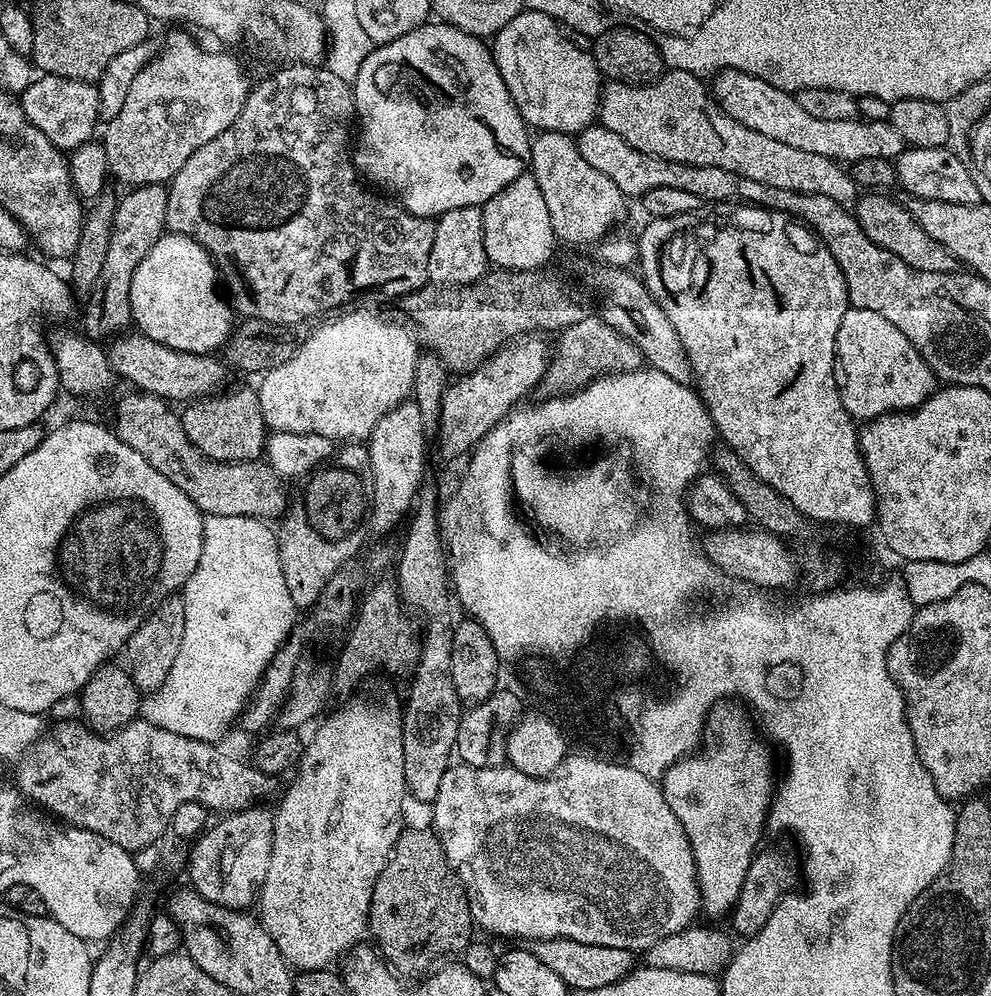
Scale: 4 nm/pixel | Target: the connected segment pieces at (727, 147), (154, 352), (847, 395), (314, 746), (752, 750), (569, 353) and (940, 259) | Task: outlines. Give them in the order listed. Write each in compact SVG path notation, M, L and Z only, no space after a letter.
M665 72L652 83L605 83L600 94L598 123L606 130L618 134L618 138L622 138L630 146L634 146L634 150L642 150L642 154L650 154L670 162L718 166L718 170L730 170L742 178L766 182L766 186L778 186L778 190L822 194L825 198L834 198L834 202L845 206L851 205L858 196L851 171L843 163L826 158L822 154L809 154L806 150L797 150L795 146L786 146L786 142L766 138L766 134L758 134L758 130L742 126L742 122L730 118L720 109L709 85L701 77L689 72Z
M121 334L111 341L112 348L107 349L108 359L112 361L115 373L125 376L133 389L161 396L169 402L184 400L191 402L207 398L219 393L227 378L229 369L225 361L216 354L199 356L193 352L174 350L170 346L162 346L162 342L154 342L143 334Z
M850 306L846 314L842 314L842 323L838 325L836 339L836 359L839 371L842 373L840 390L842 406L846 406L846 410L856 422L876 420L892 412L911 412L922 402L929 400L938 388L936 376L930 370L930 366L926 366L918 350L910 346L910 338L906 338L906 334L902 334L898 326L893 326L889 320L882 318L882 314L874 314L874 310L862 310Z
M355 700L341 703L344 705L337 712L330 713L331 711L329 711L315 725L315 727L317 726L316 733L313 734L312 740L310 736L310 739L305 743L304 757L299 762L298 771L291 777L291 779L293 778L292 785L281 798L280 805L275 805L274 808L272 818L274 834L272 835L272 849L270 850L270 870L266 870L266 878L264 883L260 885L258 893L258 905L260 904L258 919L264 925L266 934L270 934L270 938L274 938L274 946L278 946L280 955L288 961L293 969L300 972L309 972L310 970L335 965L332 963L336 959L337 963L351 948L355 948L365 939L370 898L374 894L374 882L378 882L378 874L382 874L382 870L394 850L394 842L398 842L400 832L406 827L406 821L404 821L404 800L406 801L406 789L404 787L404 714L401 705L399 703L397 705L383 704L380 700Z
M721 703L708 713L706 717L708 748L701 747L681 760L675 760L662 777L666 802L670 802L674 818L682 822L682 830L686 830L686 838L694 854L696 881L700 887L700 906L703 915L708 916L720 916L723 912L724 915L731 913L735 906L738 894L742 890L742 882L746 882L746 870L750 870L752 857L761 847L760 831L765 831L768 805L772 802L774 792L772 760L768 757L769 745L758 735L753 721L751 719L748 721L732 704L735 703Z
M591 314L569 328L565 328L555 337L554 347L550 352L548 369L544 374L542 388L548 394L571 394L580 391L601 376L613 376L619 372L639 372L645 367L646 361L642 350L626 338L614 326L600 319L599 315Z
M868 192L855 201L854 215L866 238L890 250L890 254L902 258L902 262L906 262L906 266L914 270L926 270L930 274L957 271L958 261L954 258L954 254L950 254L950 250L946 250L942 242L934 242L934 238L930 238L930 234L926 234L920 223L904 209L903 203L899 199L891 200L892 198L888 194Z

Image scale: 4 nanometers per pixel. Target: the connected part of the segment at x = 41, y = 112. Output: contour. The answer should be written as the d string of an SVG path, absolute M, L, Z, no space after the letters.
M40 74L27 90L19 93L18 99L20 109L30 123L38 126L38 130L42 130L42 134L46 134L46 138L50 138L50 142L54 142L54 146L61 150L77 148L93 139L96 120L101 119L98 87L86 80Z

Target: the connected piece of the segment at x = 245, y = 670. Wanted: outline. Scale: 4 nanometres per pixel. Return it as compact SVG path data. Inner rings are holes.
M204 516L204 545L202 546L202 558L198 558L198 566L194 574L190 574L187 583L182 589L184 613L186 614L186 634L182 634L182 650L178 658L174 658L174 666L170 666L170 674L166 674L166 682L155 692L145 695L142 700L142 716L154 726L162 730L170 730L170 734L182 734L186 738L195 740L223 741L223 736L231 730L239 721L244 705L252 698L261 677L267 671L272 659L284 643L293 635L292 623L298 616L298 609L290 598L290 590L286 590L286 578L282 578L282 562L278 558L278 542L276 532L265 521L245 516Z

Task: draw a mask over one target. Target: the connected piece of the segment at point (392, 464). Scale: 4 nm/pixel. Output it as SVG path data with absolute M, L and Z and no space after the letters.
M415 402L394 406L394 410L385 414L378 422L378 426L374 426L366 444L374 470L374 498L370 517L370 528L373 533L388 532L400 523L403 525L406 517L413 511L418 493L425 483L424 439L426 433L422 422L422 410L418 410Z

